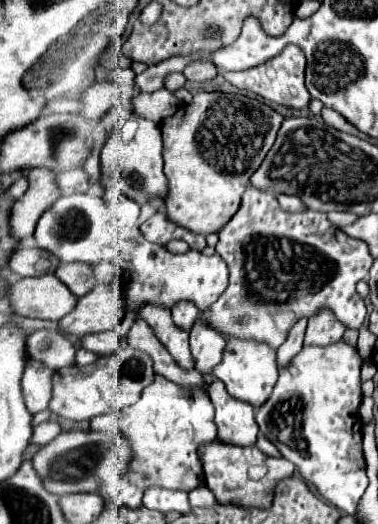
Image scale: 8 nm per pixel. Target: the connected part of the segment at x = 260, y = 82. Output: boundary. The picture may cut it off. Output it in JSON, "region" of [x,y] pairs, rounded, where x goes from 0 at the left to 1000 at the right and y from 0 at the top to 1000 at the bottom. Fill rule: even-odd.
{"region":[[[759,88],[738,107],[717,111],[690,126],[638,134],[638,137],[590,137],[590,149],[638,172],[675,176],[701,191],[717,191],[765,206],[812,206],[823,187],[807,168],[807,103],[791,95],[791,88]]]}

